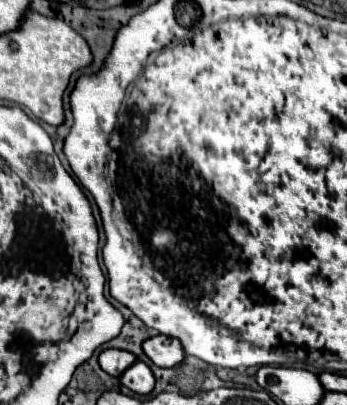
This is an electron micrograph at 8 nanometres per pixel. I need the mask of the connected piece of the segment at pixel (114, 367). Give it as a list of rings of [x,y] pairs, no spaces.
[[[103,350],[99,356],[101,368],[111,376],[121,376],[133,362],[135,356],[125,350]]]

